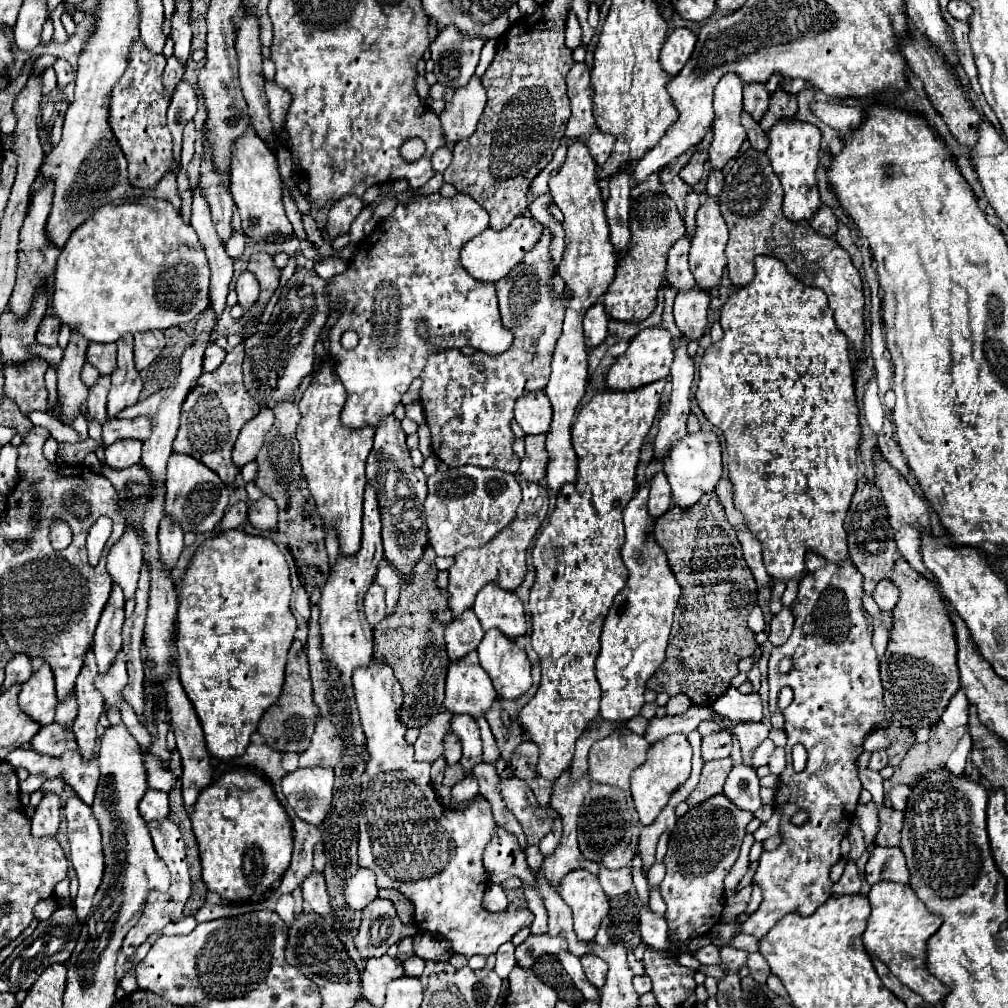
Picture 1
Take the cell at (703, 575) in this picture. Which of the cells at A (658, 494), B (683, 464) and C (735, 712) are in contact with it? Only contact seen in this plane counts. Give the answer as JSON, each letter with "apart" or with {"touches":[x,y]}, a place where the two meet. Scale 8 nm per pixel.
{"A":{"touches":[664,512]},"B":{"touches":[694,504]},"C":{"touches":[719,696]}}

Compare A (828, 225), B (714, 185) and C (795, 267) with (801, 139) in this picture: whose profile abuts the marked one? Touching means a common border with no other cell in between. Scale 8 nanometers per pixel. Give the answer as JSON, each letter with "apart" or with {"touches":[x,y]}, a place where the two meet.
{"A":{"touches":[815,211]},"B":"apart","C":{"touches":[782,191]}}

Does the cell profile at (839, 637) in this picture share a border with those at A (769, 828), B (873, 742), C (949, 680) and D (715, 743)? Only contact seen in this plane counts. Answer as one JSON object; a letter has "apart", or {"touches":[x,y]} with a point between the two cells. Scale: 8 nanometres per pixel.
{"A":{"touches":[782,818]},"B":{"touches":[866,738]},"C":{"touches":[882,690]},"D":"apart"}

